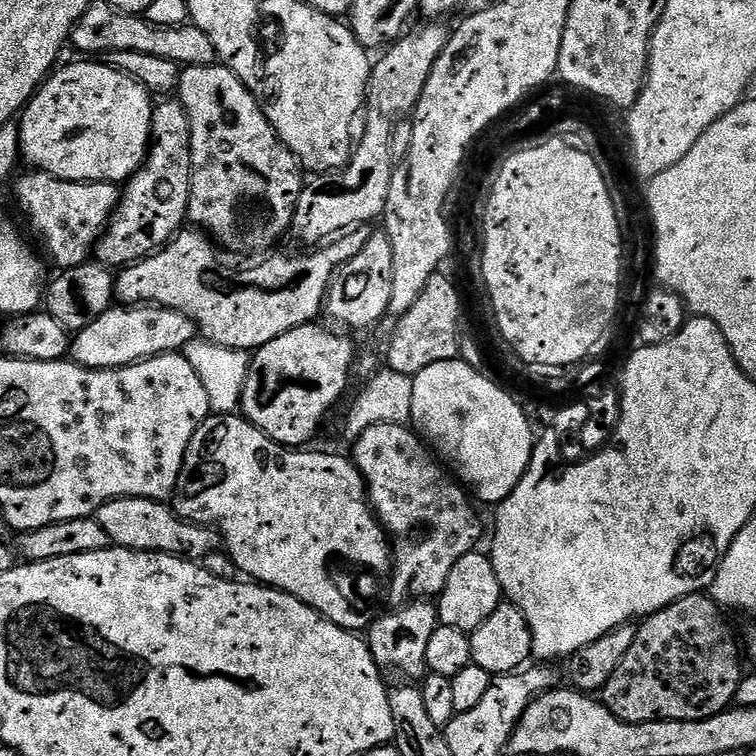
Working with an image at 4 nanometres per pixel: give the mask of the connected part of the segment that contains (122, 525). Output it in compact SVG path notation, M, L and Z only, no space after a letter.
M123 496L106 502L94 518L98 526L106 530L109 545L135 552L171 552L200 562L222 544L222 537L215 527L190 524L177 516L167 503L148 500L145 496Z

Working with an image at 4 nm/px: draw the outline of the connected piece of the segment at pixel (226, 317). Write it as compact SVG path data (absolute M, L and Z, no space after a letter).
M368 226L353 228L317 247L308 250L305 256L272 256L261 262L257 268L244 268L239 272L236 268L227 268L221 249L214 246L203 231L181 230L176 233L170 243L165 244L159 252L154 252L135 264L119 269L114 280L114 296L121 305L156 304L159 308L178 310L186 314L196 324L196 331L205 340L218 346L233 348L239 352L251 353L257 348L266 346L266 342L274 342L282 334L294 330L298 326L315 321L316 316L325 307L328 298L328 287L332 276L344 265L366 242L370 242L373 229Z

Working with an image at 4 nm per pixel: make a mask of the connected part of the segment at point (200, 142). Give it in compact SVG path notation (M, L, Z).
M191 66L185 67L180 74L180 85L178 89L178 98L182 102L182 106L186 106L186 114L190 118L190 134L192 135L192 182L188 186L188 220L191 221L197 229L206 230L207 235L211 237L213 241L221 249L227 250L229 248L232 252L264 252L267 253L269 250L267 248L272 248L275 246L276 243L279 242L280 239L283 238L285 235L286 237L289 235L291 226L292 226L292 219L294 218L294 214L296 213L296 203L298 202L298 198L300 197L300 191L304 188L305 181L303 179L300 180L301 173L298 171L298 161L295 156L293 156L291 150L283 144L279 138L276 137L276 131L274 130L274 126L270 126L270 122L266 118L266 114L264 113L263 107L258 103L255 96L253 96L250 89L248 89L244 83L242 83L239 78L229 70L229 68L223 66L209 66L207 68L193 68Z

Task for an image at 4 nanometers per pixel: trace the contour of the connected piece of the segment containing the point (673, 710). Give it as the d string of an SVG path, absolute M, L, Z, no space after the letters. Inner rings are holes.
M697 594L695 596L683 596L680 600L675 600L670 606L666 606L662 610L658 610L656 613L653 614L653 616L647 617L637 627L636 629L636 637L634 638L634 646L630 646L630 651L626 653L626 658L622 658L622 662L616 669L614 670L614 674L610 678L610 682L606 682L606 686L604 687L603 693L602 693L602 702L611 710L614 715L619 718L619 720L625 720L626 722L630 722L631 724L641 724L644 720L705 720L706 718L710 718L711 716L716 716L719 714L719 712L726 712L729 711L733 707L736 695L738 694L738 682L740 679L742 679L742 671L740 672L740 652L742 656L742 648L738 645L736 645L736 640L734 637L732 637L732 628L730 625L727 624L726 621L724 621L725 613L722 611L719 604L716 603L715 600L712 599L711 595L708 594Z

